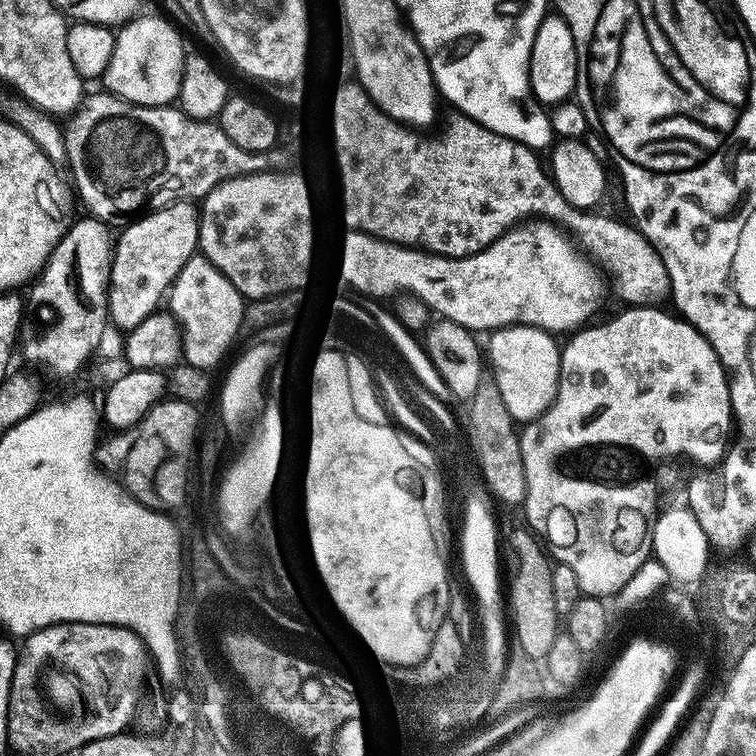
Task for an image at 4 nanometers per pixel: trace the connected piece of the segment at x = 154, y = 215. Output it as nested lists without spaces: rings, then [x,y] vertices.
[[[184,202],[188,204],[172,204],[169,208],[164,208],[161,212],[152,212],[149,216],[141,215],[139,218],[141,220],[136,220],[132,223],[129,223],[127,227],[124,228],[125,232],[128,234],[126,236],[121,231],[119,234],[124,237],[124,244],[116,244],[120,247],[120,260],[124,260],[124,264],[112,264],[116,268],[116,288],[120,288],[120,284],[124,284],[124,292],[132,292],[132,296],[124,296],[124,300],[132,300],[132,304],[128,304],[128,308],[150,308],[154,312],[157,311],[157,308],[152,304],[152,288],[156,288],[156,280],[173,280],[177,279],[178,274],[176,271],[187,262],[188,259],[192,256],[192,251],[195,253],[198,248],[198,241],[200,238],[200,221],[198,219],[198,208],[195,203]]]

